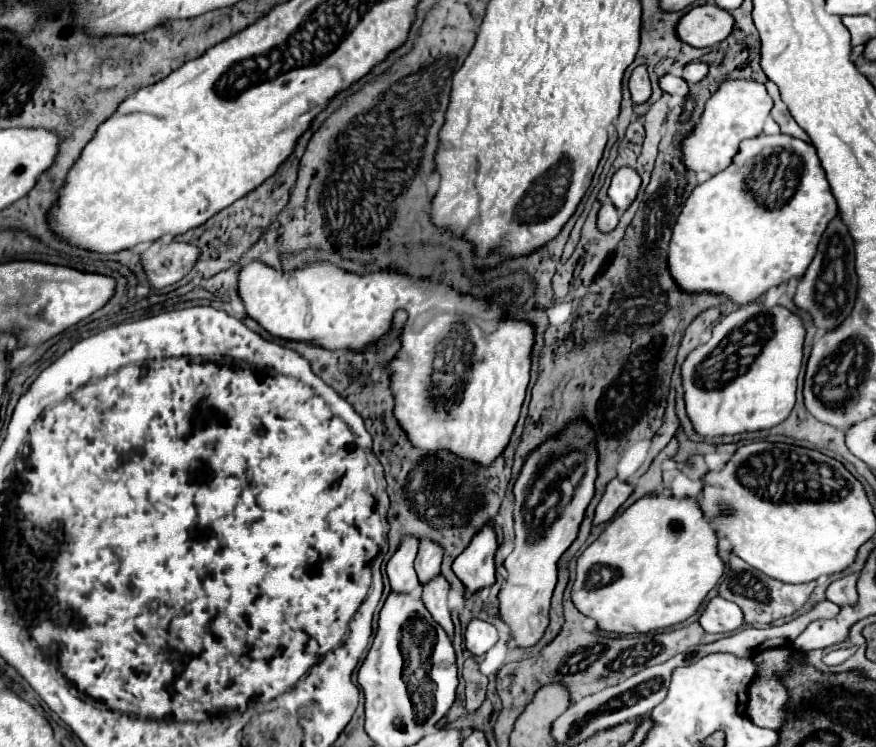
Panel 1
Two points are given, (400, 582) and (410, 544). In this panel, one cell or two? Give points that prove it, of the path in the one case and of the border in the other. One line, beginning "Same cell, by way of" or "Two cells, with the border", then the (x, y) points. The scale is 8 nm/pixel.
Same cell, by way of (402, 563)

